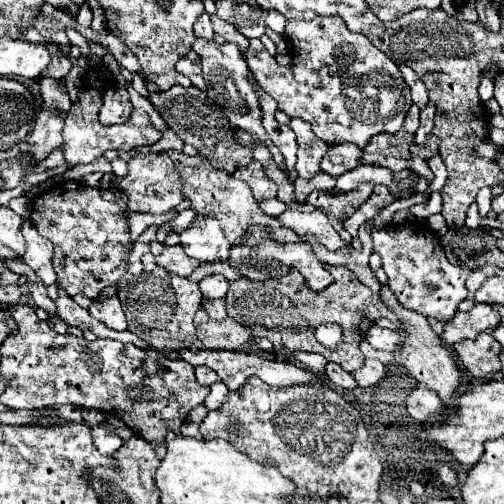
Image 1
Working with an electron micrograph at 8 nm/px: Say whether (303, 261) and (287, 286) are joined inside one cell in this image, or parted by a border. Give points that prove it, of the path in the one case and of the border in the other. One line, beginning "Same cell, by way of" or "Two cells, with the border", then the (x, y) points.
Two cells, with the border (261, 281), (283, 278), (283, 276), (288, 276), (290, 271), (294, 270), (299, 271), (303, 275), (309, 290), (317, 292)

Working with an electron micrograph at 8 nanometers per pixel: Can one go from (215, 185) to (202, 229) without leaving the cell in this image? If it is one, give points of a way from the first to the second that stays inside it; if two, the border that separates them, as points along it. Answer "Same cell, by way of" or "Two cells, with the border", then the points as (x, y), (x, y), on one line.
Two cells, with the border (197, 218), (210, 218), (219, 221), (220, 229), (223, 231), (224, 237), (227, 239), (228, 245), (231, 245), (232, 247)

